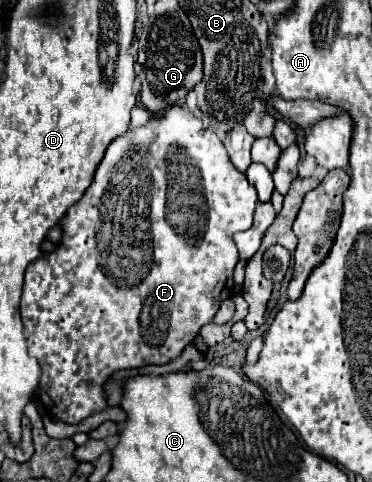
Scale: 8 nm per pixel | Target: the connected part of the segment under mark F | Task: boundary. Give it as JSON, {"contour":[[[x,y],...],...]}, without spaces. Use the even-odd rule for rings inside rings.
{"contour":[[[180,104],[170,106],[164,114],[160,114],[160,118],[150,118],[150,122],[146,126],[142,126],[138,130],[130,130],[128,134],[122,134],[106,148],[106,154],[94,172],[94,180],[92,180],[90,188],[62,218],[62,228],[64,228],[62,246],[56,252],[44,254],[36,262],[32,262],[24,276],[20,314],[22,314],[26,338],[28,338],[28,352],[30,352],[30,356],[38,358],[38,362],[42,366],[42,382],[40,382],[38,394],[40,394],[42,404],[46,406],[46,410],[52,416],[56,416],[58,420],[62,420],[66,424],[78,424],[84,418],[88,418],[96,412],[102,412],[106,408],[104,384],[116,370],[142,368],[144,364],[168,364],[170,360],[174,360],[182,354],[184,346],[190,344],[198,336],[200,328],[206,326],[208,322],[212,322],[214,314],[220,308],[220,300],[224,300],[224,296],[230,296],[230,292],[234,288],[232,274],[234,274],[234,268],[238,262],[238,248],[236,248],[232,236],[236,232],[242,232],[252,226],[252,216],[254,216],[256,204],[258,204],[258,198],[256,198],[254,186],[248,182],[246,174],[240,174],[232,166],[222,140],[210,128],[206,128],[202,120],[192,116],[186,106],[180,106]],[[182,176],[226,176],[226,178],[220,178],[220,180],[192,178],[192,184],[184,184],[184,190],[182,190]],[[214,182],[218,182],[220,188],[208,186]]]}

